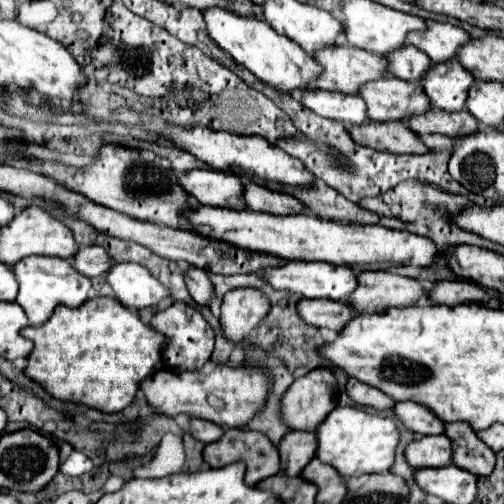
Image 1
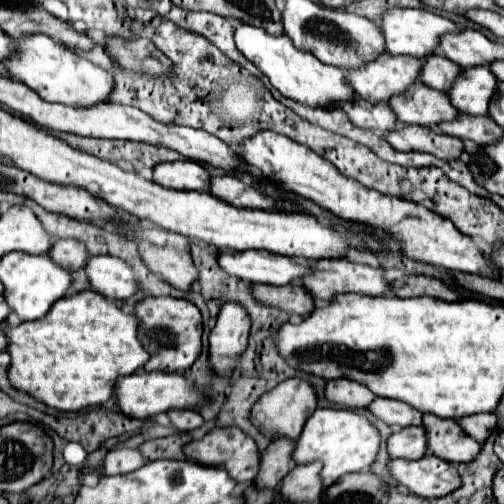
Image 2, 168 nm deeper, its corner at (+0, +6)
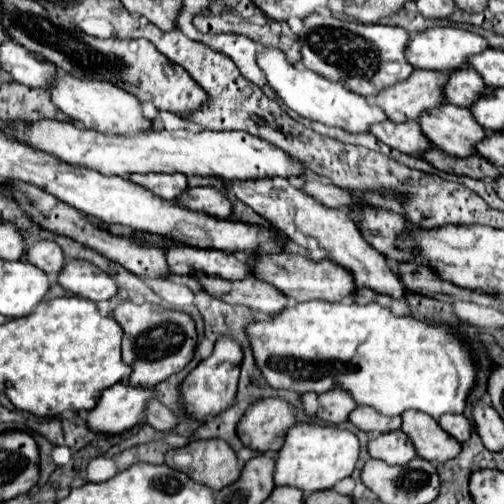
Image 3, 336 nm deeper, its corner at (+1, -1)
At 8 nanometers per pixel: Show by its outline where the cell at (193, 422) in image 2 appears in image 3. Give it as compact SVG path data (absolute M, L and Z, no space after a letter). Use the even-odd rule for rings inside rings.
M151 398L151 402L147 404L147 408L145 408L145 418L147 418L147 422L149 422L153 428L157 428L157 430L161 430L161 432L169 432L169 430L173 430L175 424L177 424L177 416L175 416L169 408L165 408L159 400L155 400L155 398Z

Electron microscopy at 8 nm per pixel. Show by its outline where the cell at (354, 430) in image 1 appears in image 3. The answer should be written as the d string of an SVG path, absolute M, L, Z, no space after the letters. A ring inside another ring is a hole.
M319 422L295 424L287 436L283 448L277 452L273 480L277 486L295 486L303 494L331 488L337 480L351 476L359 456L359 440L353 432Z

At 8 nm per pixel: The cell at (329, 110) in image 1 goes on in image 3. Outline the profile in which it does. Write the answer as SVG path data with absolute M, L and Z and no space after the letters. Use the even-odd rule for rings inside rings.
M385 120L381 124L373 124L371 132L385 142L387 146L403 152L403 154L411 154L417 156L425 150L431 148L431 142L427 140L427 136L423 134L419 122L403 122L403 124L395 124L391 120Z

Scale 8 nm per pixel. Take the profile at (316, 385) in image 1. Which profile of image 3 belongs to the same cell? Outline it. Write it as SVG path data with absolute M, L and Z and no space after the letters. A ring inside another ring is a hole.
M267 398L251 404L237 424L237 436L255 452L277 452L283 446L287 430L295 424L293 408L279 398Z

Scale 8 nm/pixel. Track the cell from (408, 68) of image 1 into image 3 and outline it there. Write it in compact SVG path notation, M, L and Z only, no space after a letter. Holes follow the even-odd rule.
M461 68L459 72L451 72L445 84L447 102L463 108L471 108L485 92L485 82L479 72L473 68Z

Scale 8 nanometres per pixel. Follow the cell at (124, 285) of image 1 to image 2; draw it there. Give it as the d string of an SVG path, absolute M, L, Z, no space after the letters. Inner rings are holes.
M92 257L88 259L86 273L92 287L110 301L130 299L140 289L132 267L120 257Z

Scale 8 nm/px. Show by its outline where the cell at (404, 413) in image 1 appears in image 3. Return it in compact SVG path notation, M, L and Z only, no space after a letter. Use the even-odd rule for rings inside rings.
M357 406L349 414L349 422L369 434L383 434L401 428L401 416L383 416L369 406Z

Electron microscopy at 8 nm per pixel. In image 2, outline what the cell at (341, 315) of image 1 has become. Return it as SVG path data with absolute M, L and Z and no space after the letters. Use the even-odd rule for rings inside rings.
M252 285L252 293L258 301L278 309L286 309L286 313L308 317L316 309L314 297L304 285Z

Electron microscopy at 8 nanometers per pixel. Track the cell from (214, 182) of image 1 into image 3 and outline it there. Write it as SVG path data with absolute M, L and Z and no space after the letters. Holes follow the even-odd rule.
M131 174L129 180L161 200L175 200L187 188L187 176L183 174Z

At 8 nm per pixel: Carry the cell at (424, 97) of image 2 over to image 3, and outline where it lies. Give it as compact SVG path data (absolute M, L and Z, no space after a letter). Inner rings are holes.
M443 104L431 112L423 112L419 124L433 146L459 158L475 154L475 146L487 138L485 128L477 124L469 108L453 104Z

